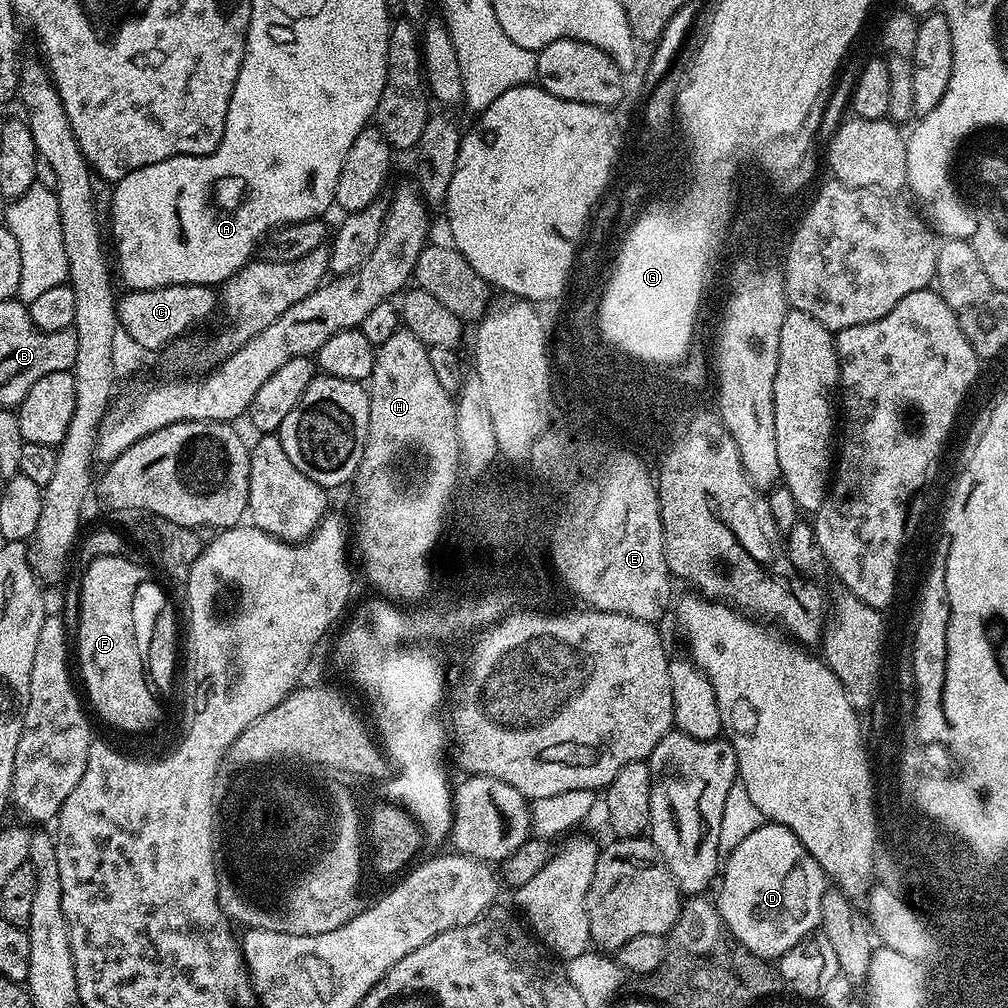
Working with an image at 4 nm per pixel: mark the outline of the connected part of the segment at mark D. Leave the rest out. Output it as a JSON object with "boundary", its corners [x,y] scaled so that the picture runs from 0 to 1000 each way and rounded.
{"boundary":[[[760,815],[741,829],[732,843],[720,850],[713,877],[712,900],[718,917],[740,942],[758,952],[766,954],[778,948],[784,938],[813,921],[819,870],[780,819]]]}

